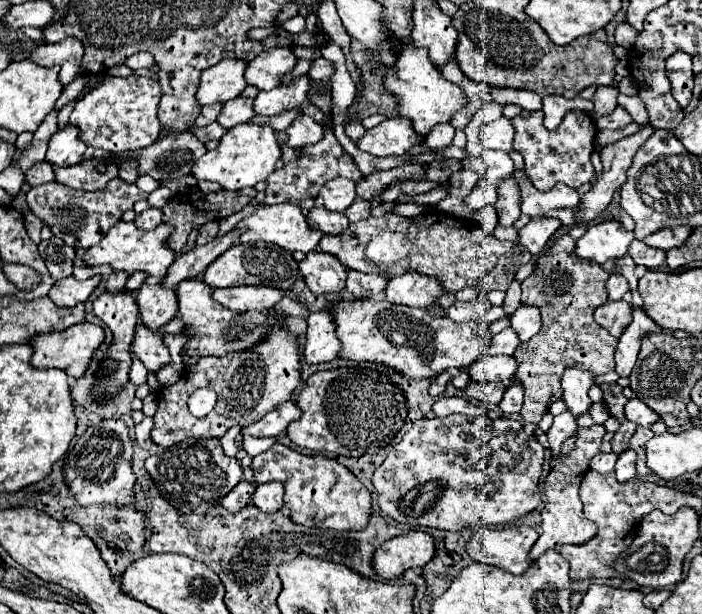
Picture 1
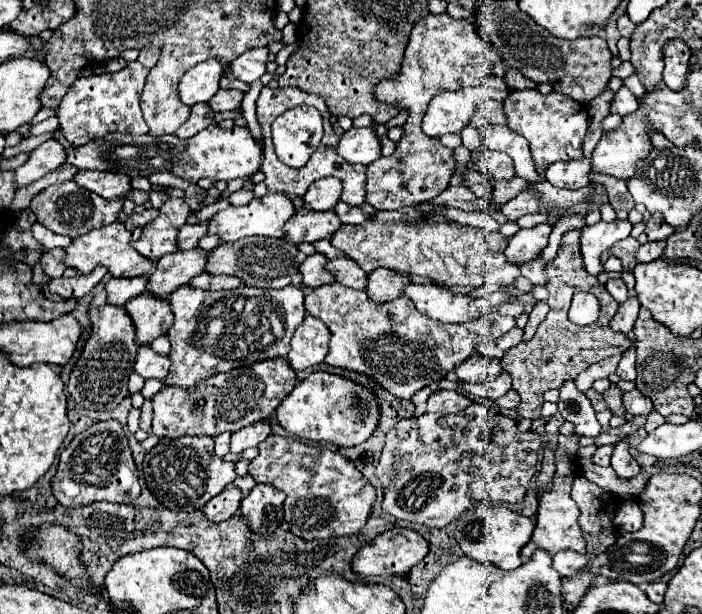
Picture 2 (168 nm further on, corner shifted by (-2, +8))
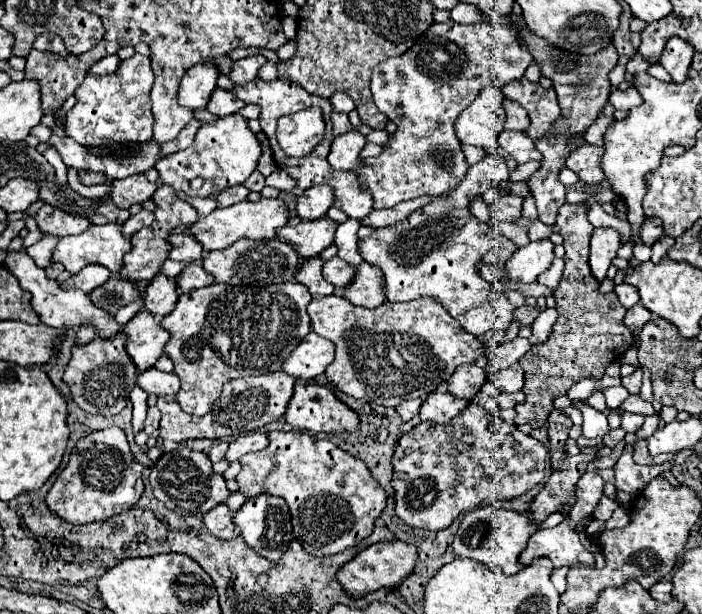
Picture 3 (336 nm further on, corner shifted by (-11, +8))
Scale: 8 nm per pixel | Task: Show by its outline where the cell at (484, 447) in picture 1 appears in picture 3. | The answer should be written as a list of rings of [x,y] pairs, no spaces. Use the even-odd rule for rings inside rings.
[[[469,403],[451,423],[419,423],[401,435],[391,459],[395,513],[411,525],[429,531],[447,529],[461,513],[481,503],[515,499],[545,477],[547,449],[535,437]]]

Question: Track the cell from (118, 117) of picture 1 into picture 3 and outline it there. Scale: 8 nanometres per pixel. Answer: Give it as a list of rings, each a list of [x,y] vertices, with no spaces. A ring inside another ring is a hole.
[[[135,53],[121,61],[113,75],[87,75],[75,91],[77,103],[65,117],[65,133],[85,147],[95,147],[107,141],[143,143],[153,137],[153,113],[149,91],[153,85],[151,59]]]

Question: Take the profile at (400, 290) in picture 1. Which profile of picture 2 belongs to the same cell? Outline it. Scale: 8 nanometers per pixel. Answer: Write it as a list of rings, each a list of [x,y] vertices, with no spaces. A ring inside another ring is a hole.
[[[374,269],[368,273],[366,293],[374,303],[388,303],[402,295],[402,283],[410,283],[410,279],[390,269]]]

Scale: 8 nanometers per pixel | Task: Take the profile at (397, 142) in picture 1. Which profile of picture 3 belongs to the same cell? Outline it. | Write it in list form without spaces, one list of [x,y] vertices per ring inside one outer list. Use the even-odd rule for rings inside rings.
[[[351,129],[351,131],[335,137],[327,161],[335,169],[355,169],[355,167],[363,167],[361,149],[365,145],[367,145],[367,137],[363,133],[359,133],[357,129]]]

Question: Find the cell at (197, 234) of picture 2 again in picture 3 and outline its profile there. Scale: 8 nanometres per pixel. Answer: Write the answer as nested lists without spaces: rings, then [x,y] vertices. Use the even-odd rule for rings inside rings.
[[[173,233],[169,237],[169,243],[173,245],[173,249],[169,251],[169,259],[199,261],[203,255],[203,247],[199,247],[199,243],[195,243],[195,239],[191,239],[191,235],[187,233]]]

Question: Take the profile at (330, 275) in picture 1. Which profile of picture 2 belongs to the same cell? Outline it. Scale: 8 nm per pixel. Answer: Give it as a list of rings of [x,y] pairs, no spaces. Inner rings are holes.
[[[314,253],[310,257],[306,257],[298,271],[302,273],[302,285],[308,287],[308,289],[316,289],[320,285],[328,285],[334,281],[334,277],[330,273],[326,273],[324,265],[326,265],[326,257],[322,253]]]

